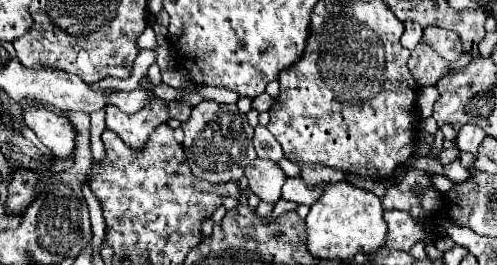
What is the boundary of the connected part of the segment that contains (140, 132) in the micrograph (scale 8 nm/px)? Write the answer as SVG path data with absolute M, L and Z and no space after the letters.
M155 98L151 104L147 104L141 112L137 114L125 114L117 106L107 106L107 128L117 132L123 142L129 142L133 148L141 148L149 134L163 122L169 120L165 102Z

